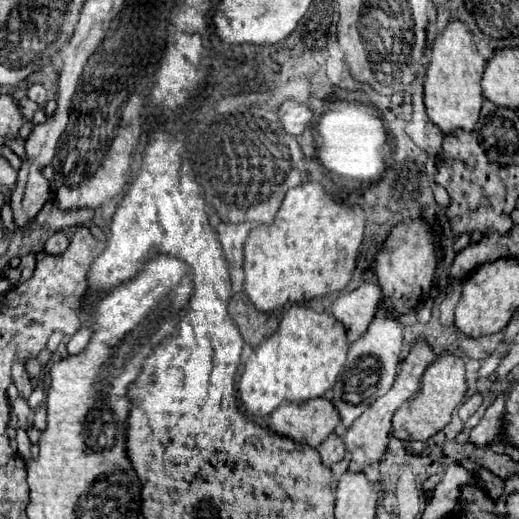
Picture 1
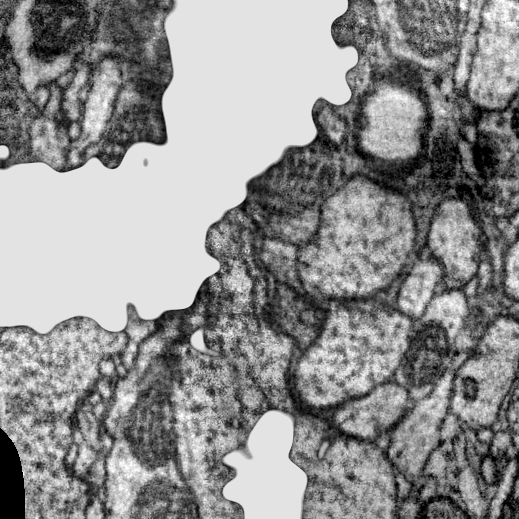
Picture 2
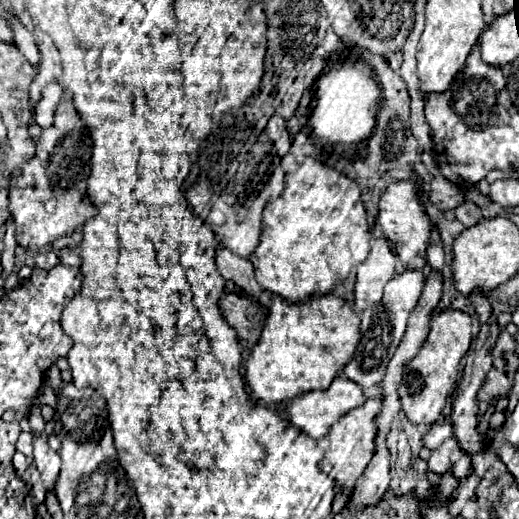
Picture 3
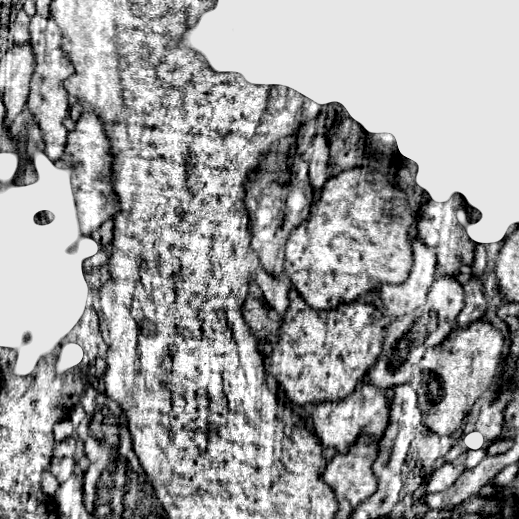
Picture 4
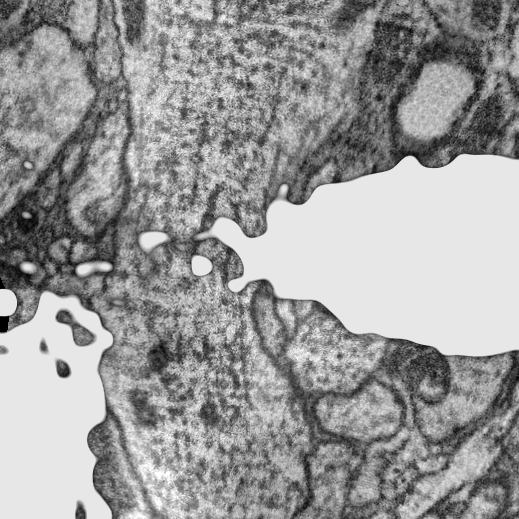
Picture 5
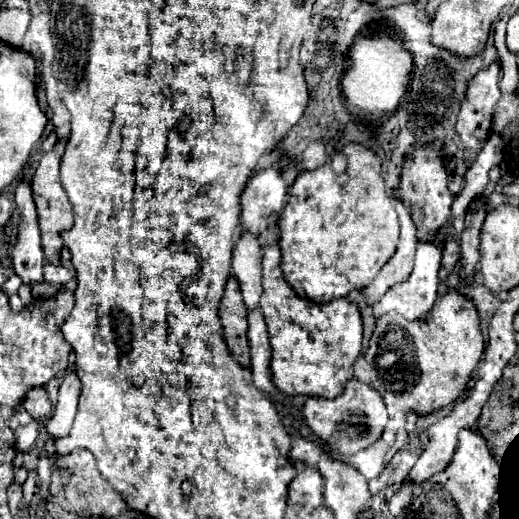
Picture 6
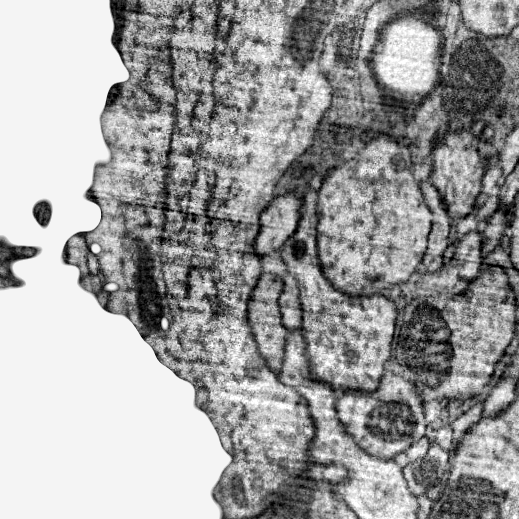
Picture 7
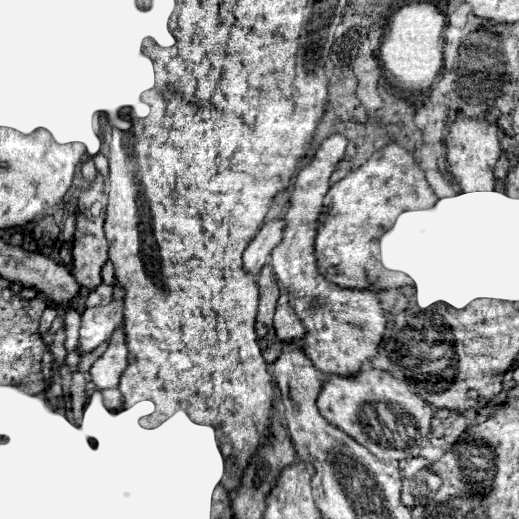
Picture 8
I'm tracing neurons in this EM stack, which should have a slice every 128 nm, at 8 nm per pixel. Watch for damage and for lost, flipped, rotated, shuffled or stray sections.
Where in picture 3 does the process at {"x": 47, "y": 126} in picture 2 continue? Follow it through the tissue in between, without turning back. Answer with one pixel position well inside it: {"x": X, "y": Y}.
{"x": 10, "y": 75}

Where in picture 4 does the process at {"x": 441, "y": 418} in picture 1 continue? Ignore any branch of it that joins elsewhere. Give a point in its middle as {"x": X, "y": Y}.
{"x": 452, "y": 378}

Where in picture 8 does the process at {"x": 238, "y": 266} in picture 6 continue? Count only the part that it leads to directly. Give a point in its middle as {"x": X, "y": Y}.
{"x": 288, "y": 328}

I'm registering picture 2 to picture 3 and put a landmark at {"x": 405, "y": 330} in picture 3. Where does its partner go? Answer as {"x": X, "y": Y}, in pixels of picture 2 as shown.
{"x": 459, "y": 331}

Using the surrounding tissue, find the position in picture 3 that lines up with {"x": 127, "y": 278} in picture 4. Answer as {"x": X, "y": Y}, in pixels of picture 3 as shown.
{"x": 92, "y": 286}

